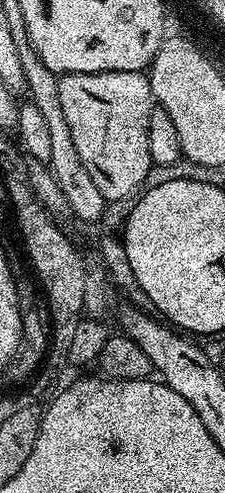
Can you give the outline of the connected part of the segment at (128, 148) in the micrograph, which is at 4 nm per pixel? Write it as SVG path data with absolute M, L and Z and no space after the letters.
M68 72L59 79L58 89L60 106L68 121L68 130L72 130L72 142L76 142L80 162L84 162L100 194L104 194L108 202L122 200L125 196L133 197L147 183L146 175L152 171L148 154L148 118L152 107L149 79L142 72Z

